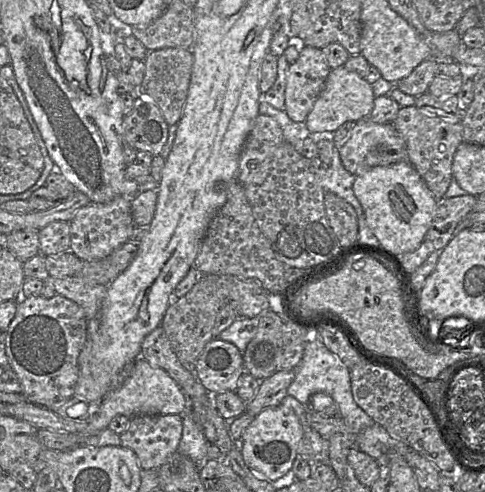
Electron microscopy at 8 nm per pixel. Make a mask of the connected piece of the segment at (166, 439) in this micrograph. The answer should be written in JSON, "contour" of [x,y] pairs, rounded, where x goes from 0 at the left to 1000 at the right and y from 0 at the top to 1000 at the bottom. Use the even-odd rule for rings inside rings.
{"contour":[[[291,841],[268,850],[264,870],[247,882],[249,907],[274,915],[295,955],[328,953],[367,913],[377,876],[371,841]]]}

